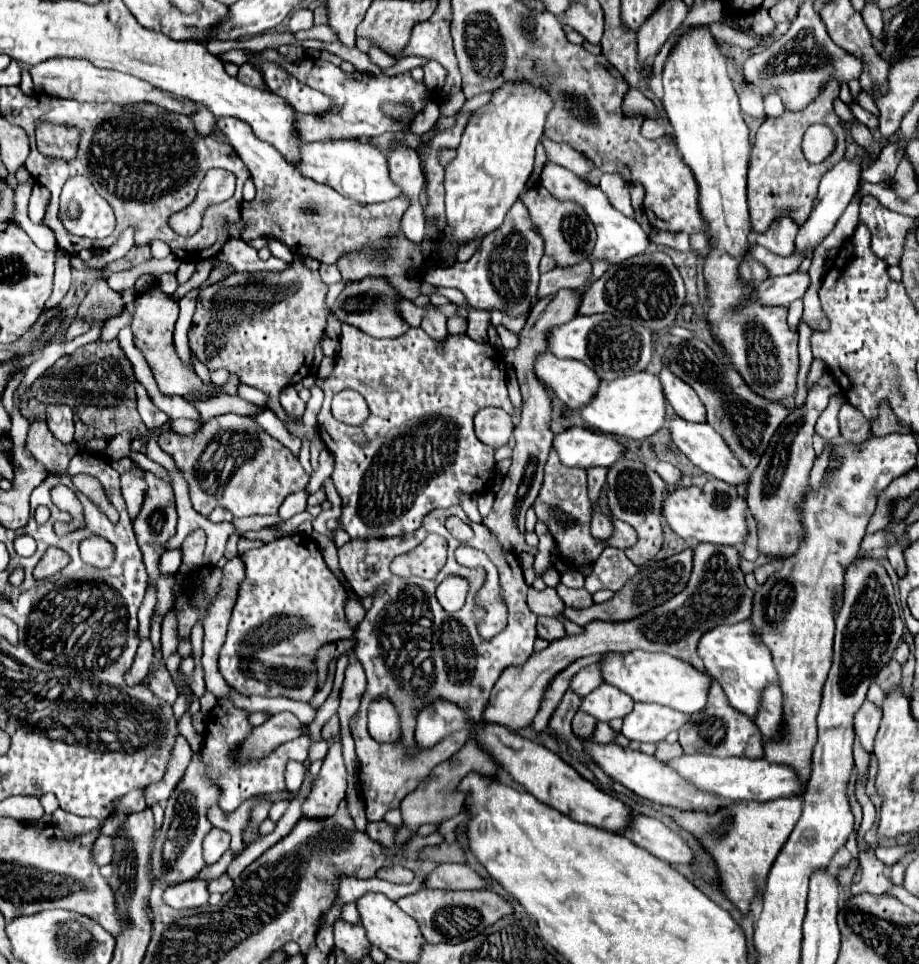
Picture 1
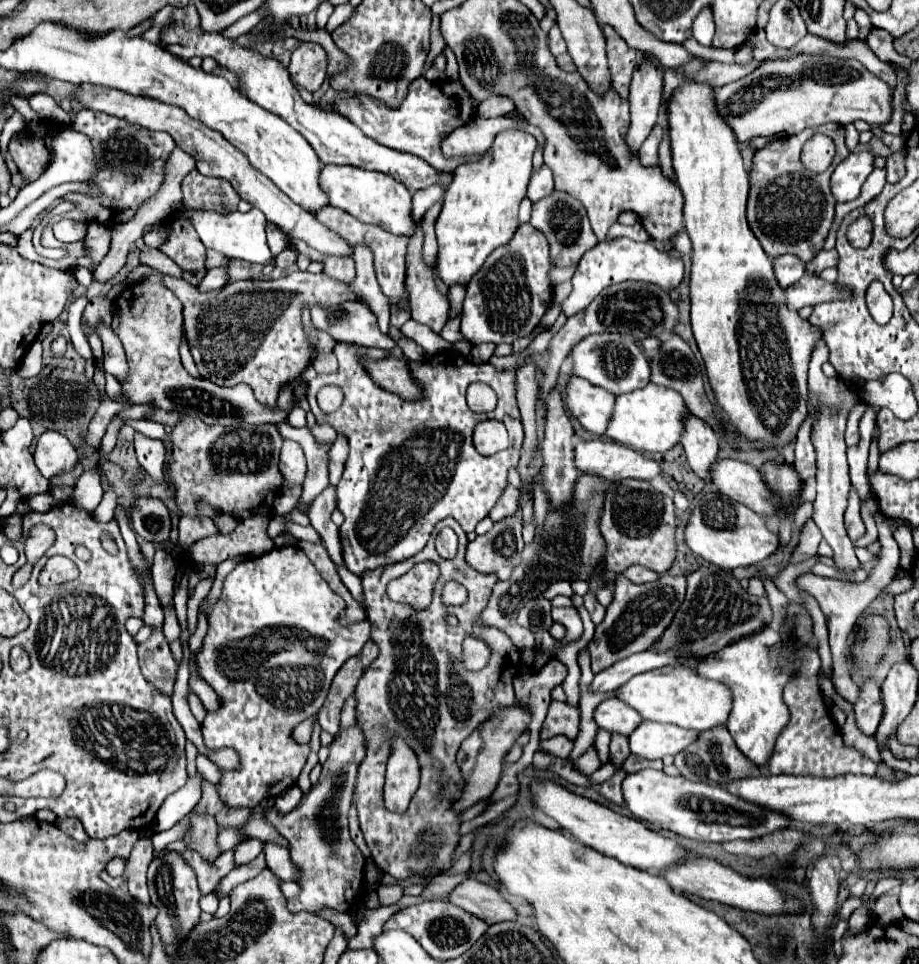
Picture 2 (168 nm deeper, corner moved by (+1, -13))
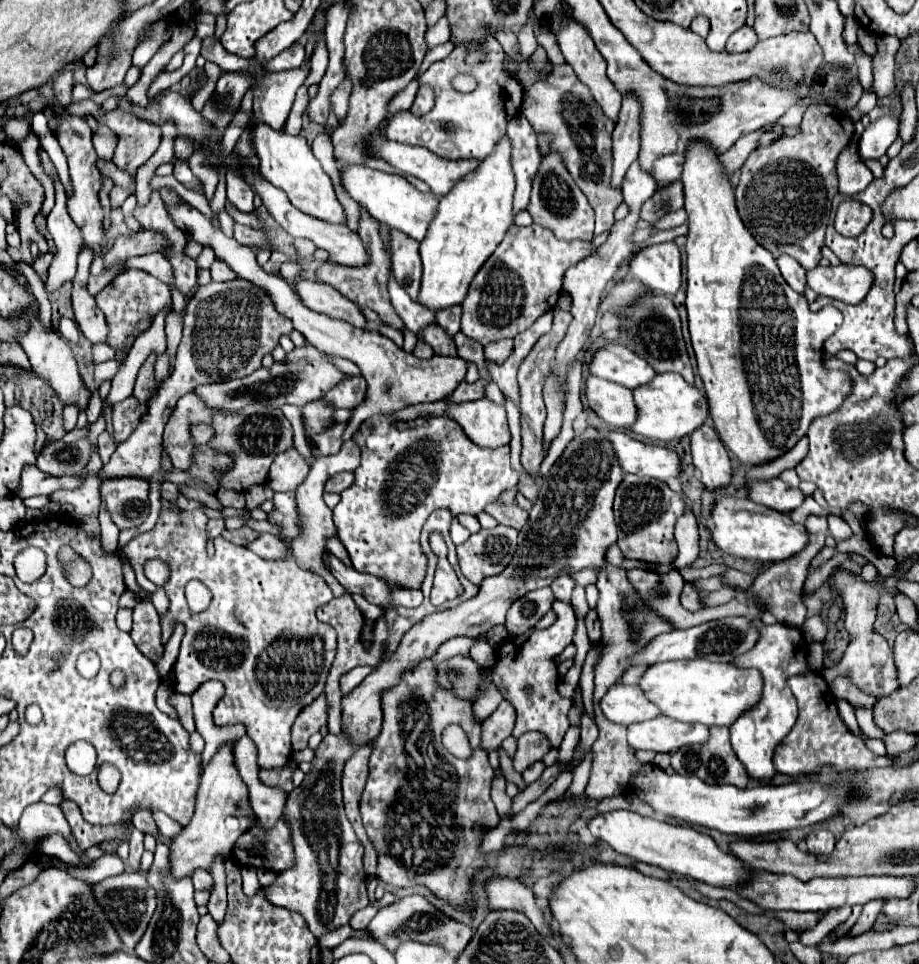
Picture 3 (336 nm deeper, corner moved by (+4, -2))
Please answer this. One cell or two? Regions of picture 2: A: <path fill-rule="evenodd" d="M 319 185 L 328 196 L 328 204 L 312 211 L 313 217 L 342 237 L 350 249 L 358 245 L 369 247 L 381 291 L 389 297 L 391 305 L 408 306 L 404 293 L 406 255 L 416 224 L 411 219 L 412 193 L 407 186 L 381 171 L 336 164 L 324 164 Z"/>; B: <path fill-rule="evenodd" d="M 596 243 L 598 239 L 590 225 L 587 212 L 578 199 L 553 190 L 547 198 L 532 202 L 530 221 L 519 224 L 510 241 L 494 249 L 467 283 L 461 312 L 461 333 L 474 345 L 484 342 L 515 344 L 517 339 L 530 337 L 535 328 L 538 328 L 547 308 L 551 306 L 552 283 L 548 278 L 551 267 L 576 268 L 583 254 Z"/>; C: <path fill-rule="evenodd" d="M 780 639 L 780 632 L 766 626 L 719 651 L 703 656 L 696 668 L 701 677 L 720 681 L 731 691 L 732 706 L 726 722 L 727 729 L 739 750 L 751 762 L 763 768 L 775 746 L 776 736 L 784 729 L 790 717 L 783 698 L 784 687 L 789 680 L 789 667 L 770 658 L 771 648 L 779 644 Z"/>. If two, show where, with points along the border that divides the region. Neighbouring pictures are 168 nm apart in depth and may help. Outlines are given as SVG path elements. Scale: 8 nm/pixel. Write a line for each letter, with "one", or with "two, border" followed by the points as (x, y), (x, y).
A: two, border (328, 204), (349, 212), (360, 222), (376, 224), (395, 234), (407, 234), (409, 236)
B: two, border (528, 223), (534, 226), (546, 239), (552, 265)
C: one

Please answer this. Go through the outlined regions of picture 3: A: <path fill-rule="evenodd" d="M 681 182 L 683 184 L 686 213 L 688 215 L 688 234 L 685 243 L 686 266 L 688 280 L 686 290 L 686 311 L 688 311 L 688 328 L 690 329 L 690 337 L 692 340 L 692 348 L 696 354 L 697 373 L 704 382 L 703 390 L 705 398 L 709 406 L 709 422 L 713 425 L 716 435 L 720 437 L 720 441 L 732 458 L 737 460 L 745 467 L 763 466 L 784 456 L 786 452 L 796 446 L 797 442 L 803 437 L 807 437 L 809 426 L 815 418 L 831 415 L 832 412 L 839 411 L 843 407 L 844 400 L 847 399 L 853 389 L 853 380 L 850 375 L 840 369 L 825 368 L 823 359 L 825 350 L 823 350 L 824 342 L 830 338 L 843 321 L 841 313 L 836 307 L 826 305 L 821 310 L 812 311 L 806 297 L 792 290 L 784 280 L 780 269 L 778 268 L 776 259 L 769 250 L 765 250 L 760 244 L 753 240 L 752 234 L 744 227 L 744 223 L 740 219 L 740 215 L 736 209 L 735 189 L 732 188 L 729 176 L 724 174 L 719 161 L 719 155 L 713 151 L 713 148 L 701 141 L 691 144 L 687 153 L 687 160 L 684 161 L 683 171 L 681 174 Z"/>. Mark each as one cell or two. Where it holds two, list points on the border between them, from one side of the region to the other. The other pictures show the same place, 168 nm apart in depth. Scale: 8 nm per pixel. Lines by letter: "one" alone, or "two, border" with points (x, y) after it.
A: one

